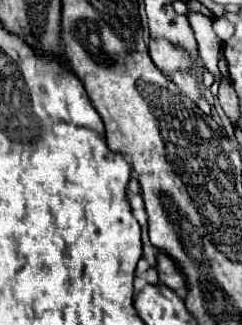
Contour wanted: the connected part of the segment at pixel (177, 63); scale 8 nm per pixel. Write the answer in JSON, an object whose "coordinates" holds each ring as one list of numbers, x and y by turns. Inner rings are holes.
{"coordinates":[[150,38,150,56,156,68,168,78,174,70,186,70,186,66,190,66,186,50,178,50,178,46,170,46,170,42,154,42,154,38]]}

